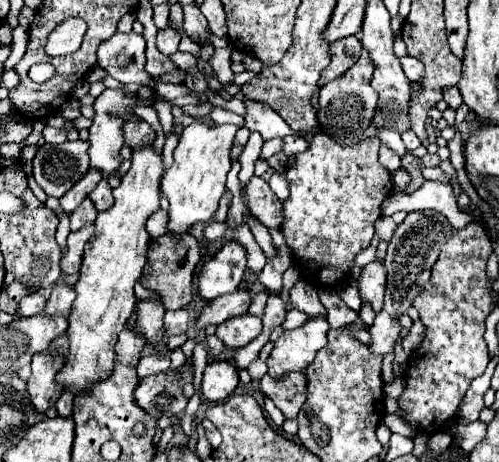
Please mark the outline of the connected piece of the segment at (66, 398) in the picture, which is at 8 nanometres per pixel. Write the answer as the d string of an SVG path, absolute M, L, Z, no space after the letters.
M62 393L60 399L56 401L56 411L58 417L70 417L72 415L72 393Z

